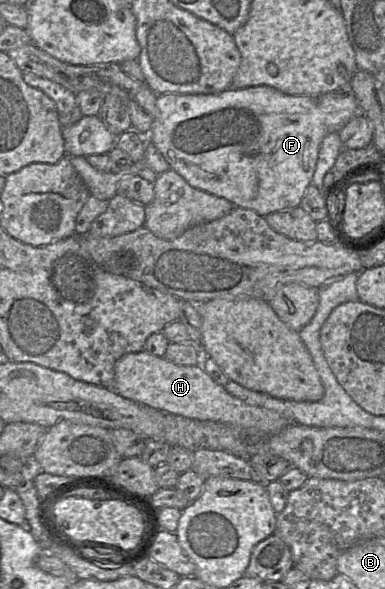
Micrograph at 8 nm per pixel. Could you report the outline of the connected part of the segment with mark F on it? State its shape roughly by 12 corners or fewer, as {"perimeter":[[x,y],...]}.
{"perimeter":[[352,93],[157,96],[146,140],[192,187],[292,209]]}

